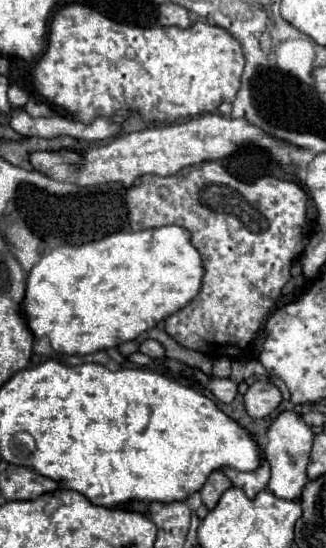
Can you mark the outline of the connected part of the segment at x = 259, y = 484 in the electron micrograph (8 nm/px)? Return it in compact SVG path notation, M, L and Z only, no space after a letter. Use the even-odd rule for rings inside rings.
M263 460L259 470L249 472L249 474L239 472L239 470L229 470L229 468L225 468L223 472L233 482L233 486L241 488L249 498L255 498L257 492L261 492L267 486L267 482L269 482L269 464L265 460Z

